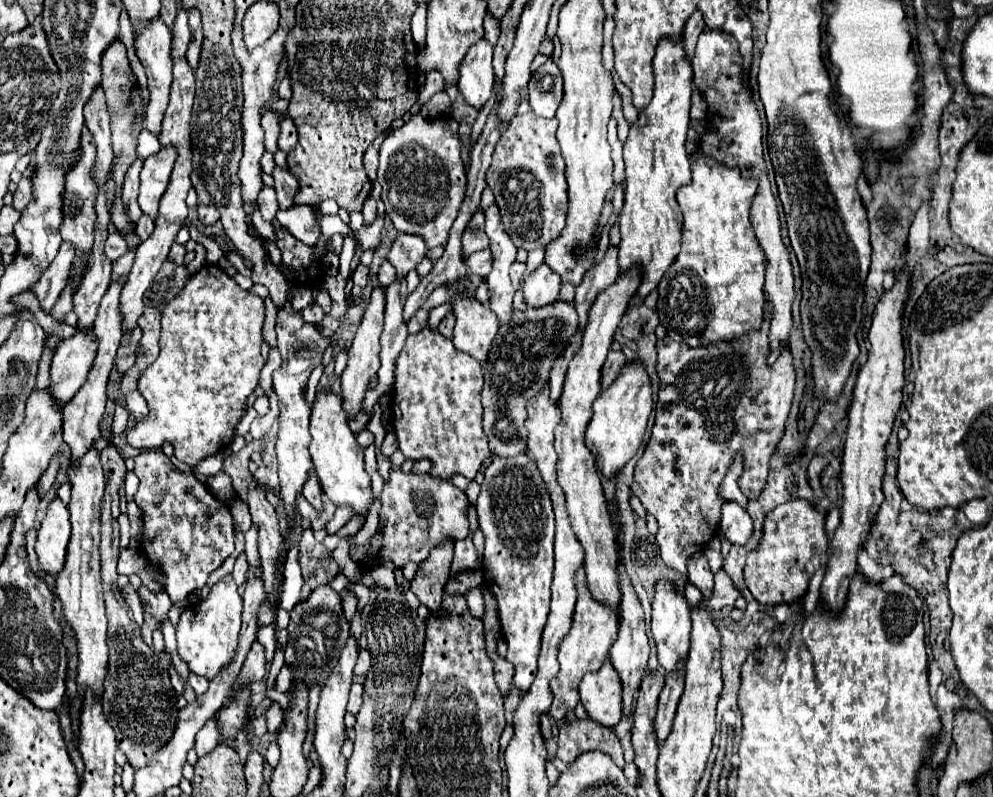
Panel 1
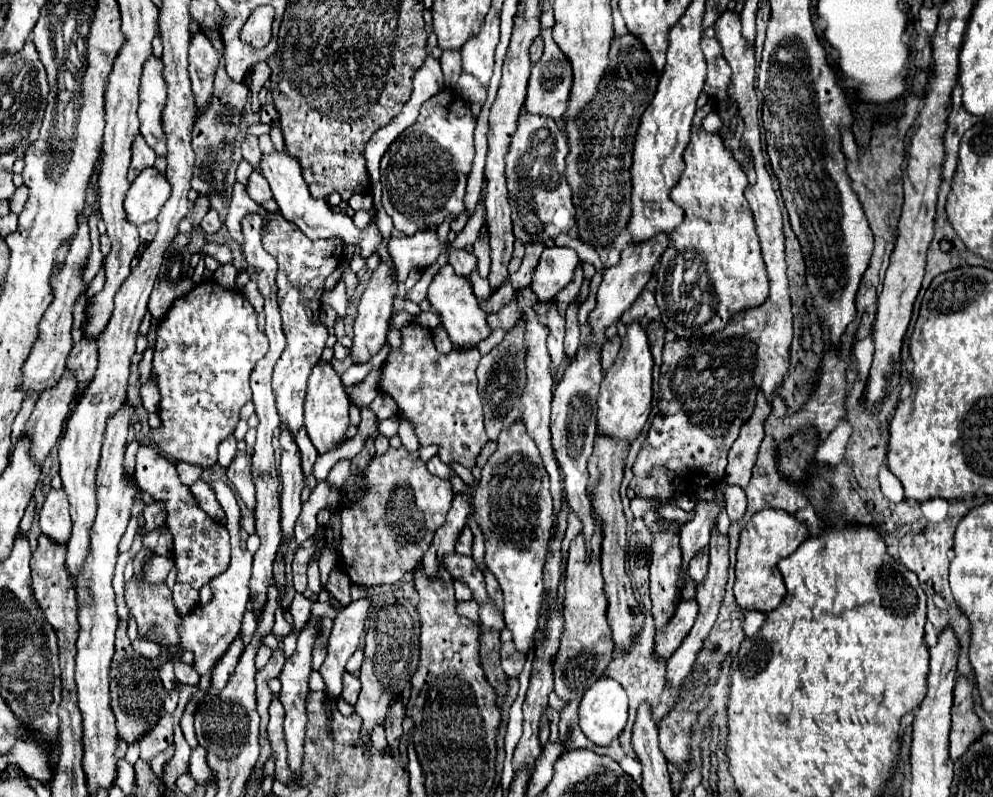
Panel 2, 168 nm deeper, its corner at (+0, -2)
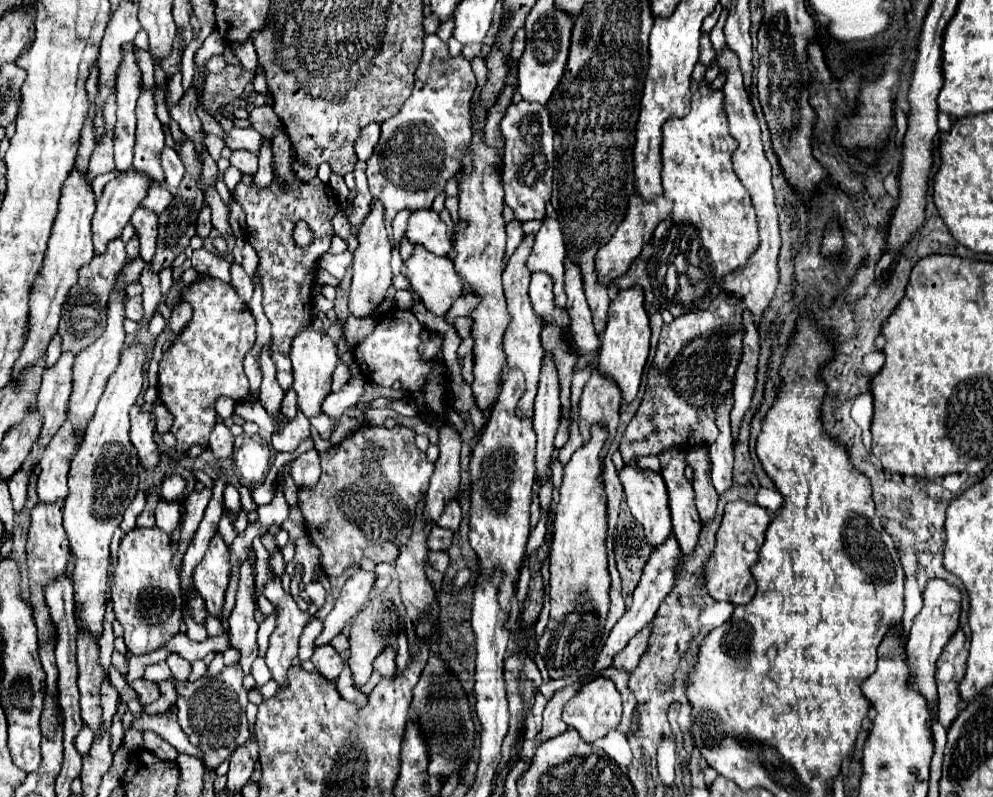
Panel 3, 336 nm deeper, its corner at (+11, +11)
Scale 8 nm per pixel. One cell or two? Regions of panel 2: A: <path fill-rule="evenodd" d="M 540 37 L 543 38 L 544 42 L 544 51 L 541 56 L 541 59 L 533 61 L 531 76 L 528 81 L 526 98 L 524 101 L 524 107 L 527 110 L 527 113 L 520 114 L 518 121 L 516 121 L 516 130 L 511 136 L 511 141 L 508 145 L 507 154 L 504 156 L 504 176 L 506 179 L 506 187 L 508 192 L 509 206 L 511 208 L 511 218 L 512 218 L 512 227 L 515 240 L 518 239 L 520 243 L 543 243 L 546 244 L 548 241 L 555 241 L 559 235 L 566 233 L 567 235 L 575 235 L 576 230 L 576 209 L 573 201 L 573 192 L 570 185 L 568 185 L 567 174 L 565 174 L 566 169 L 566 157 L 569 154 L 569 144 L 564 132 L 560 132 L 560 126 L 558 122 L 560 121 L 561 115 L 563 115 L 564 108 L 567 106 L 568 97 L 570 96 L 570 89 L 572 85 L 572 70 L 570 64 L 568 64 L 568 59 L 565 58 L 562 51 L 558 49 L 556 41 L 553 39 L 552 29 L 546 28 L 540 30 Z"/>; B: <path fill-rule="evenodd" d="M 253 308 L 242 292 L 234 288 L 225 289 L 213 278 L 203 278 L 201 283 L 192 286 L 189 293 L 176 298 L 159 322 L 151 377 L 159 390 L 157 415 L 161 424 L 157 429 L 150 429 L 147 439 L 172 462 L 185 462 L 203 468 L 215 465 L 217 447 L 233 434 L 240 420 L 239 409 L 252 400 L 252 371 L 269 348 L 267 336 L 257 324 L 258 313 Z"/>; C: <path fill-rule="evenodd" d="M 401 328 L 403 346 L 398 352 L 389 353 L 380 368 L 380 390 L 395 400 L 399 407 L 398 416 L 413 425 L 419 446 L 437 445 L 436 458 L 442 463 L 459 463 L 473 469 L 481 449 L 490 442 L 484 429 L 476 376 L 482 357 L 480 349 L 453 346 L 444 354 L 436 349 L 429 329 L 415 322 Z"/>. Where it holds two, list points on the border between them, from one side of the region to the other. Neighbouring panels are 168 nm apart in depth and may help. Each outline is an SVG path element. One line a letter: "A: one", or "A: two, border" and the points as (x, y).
A: two, border (527, 112), (547, 116), (557, 122)
B: one
C: one

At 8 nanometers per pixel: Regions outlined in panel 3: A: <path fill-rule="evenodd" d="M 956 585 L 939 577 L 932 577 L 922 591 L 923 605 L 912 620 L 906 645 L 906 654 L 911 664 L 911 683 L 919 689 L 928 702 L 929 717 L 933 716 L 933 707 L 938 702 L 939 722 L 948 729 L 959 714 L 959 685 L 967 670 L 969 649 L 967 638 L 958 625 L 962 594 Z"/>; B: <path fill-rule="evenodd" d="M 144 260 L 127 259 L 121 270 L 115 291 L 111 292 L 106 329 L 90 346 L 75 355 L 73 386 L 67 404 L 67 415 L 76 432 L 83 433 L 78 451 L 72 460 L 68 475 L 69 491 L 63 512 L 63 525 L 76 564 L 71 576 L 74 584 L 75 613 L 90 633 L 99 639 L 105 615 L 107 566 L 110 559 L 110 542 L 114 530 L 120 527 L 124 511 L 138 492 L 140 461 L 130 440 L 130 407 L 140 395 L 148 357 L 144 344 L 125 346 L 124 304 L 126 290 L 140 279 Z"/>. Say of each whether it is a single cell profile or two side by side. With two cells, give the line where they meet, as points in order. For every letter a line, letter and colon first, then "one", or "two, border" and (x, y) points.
A: two, border (959, 627), (943, 646), (935, 661), (934, 679), (937, 701)
B: two, border (125, 346), (120, 351), (115, 370), (107, 379), (95, 405), (92, 417), (83, 432)

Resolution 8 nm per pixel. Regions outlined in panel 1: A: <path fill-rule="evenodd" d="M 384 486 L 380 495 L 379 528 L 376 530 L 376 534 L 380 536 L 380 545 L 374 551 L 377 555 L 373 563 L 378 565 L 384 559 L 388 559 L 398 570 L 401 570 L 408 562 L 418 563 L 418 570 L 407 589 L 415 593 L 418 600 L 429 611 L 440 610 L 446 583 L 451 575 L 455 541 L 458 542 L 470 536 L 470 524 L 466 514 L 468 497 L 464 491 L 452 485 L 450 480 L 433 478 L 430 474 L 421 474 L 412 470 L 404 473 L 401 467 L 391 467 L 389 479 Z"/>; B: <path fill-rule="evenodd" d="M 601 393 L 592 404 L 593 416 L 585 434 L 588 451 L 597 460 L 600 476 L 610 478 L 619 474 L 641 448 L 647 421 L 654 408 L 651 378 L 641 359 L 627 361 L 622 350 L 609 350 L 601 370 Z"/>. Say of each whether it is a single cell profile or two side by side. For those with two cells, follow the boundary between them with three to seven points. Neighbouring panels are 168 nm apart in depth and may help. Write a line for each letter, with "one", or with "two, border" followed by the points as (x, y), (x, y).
A: two, border (454, 541), (447, 537), (418, 564)
B: two, border (626, 360), (610, 384), (603, 389)

